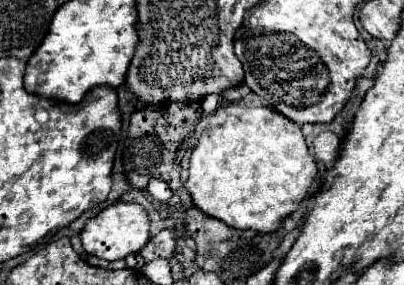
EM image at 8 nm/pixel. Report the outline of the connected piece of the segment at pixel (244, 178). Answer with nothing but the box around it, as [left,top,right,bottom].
[185,104,317,232]

